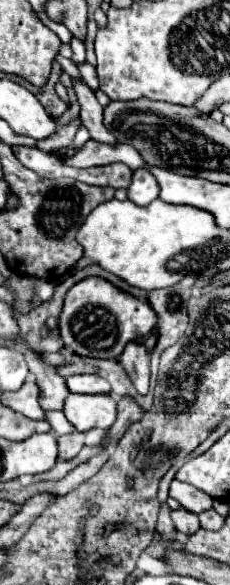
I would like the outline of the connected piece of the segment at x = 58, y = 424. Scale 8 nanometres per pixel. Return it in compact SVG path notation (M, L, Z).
M49 411L45 413L45 419L51 423L51 429L55 431L55 435L69 435L77 431L73 429L73 425L67 421L67 417L61 411Z

